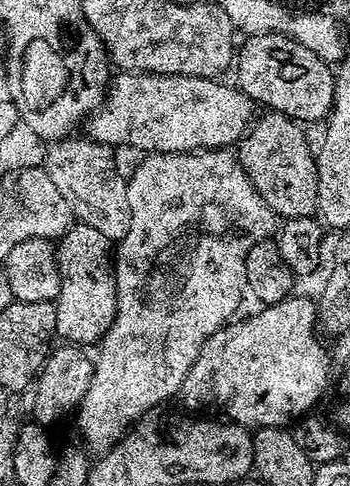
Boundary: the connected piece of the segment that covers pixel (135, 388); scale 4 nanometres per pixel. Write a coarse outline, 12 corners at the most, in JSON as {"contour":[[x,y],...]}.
{"contour":[[233,151],[152,152],[81,443],[181,393],[276,228]]}

